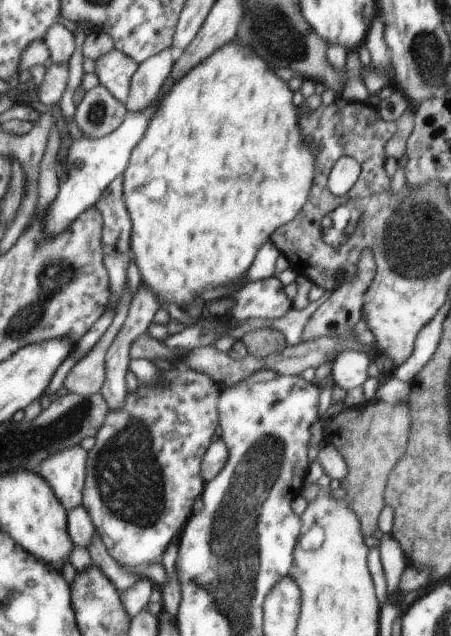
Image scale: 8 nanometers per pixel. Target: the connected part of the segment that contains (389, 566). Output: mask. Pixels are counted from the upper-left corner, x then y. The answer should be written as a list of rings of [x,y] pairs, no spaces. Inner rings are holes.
[[[383,535],[379,540],[378,554],[386,581],[386,593],[391,595],[397,590],[401,573],[407,565],[405,553],[394,536]]]

